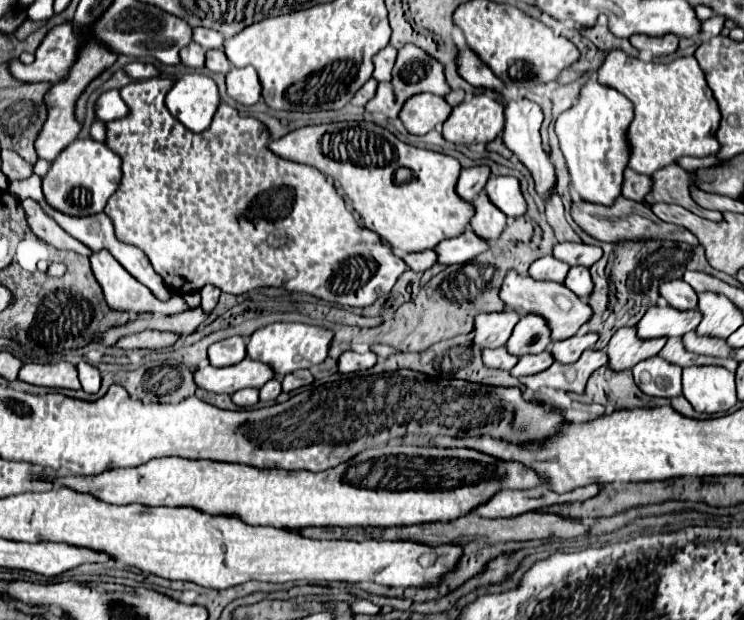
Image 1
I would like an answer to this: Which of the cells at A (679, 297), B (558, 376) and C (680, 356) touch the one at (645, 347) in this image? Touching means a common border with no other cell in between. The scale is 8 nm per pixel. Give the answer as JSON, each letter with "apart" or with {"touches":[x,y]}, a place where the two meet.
{"A":"apart","B":{"touches":[607,357]},"C":{"touches":[662,347]}}

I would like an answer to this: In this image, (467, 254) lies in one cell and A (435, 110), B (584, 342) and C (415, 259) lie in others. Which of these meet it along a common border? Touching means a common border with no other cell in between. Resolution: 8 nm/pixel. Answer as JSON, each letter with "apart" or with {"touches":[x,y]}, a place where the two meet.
{"A":"apart","B":"apart","C":{"touches":[436,254]}}

